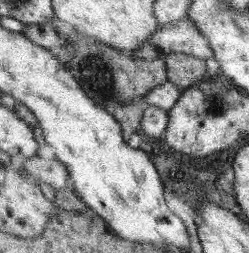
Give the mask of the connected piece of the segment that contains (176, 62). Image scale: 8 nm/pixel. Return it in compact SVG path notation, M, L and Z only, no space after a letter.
M170 53L165 58L169 80L177 84L182 92L210 77L206 62L188 53Z

